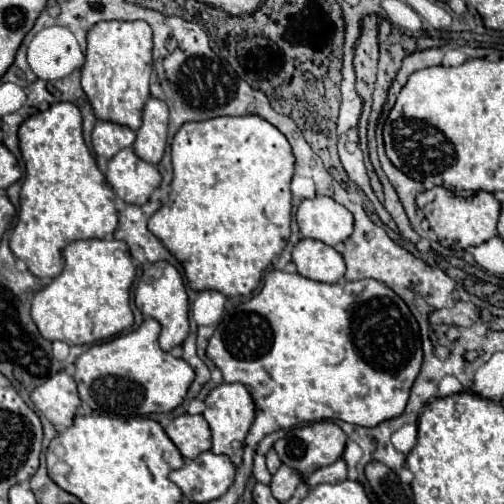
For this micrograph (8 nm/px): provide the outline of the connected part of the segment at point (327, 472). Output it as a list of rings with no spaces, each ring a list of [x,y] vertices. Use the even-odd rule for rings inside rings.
[[[335,461],[333,465],[327,465],[327,467],[321,467],[317,469],[313,475],[309,475],[305,479],[305,487],[313,489],[315,485],[319,483],[337,483],[337,481],[345,481],[347,479],[347,473],[345,473],[345,461]]]

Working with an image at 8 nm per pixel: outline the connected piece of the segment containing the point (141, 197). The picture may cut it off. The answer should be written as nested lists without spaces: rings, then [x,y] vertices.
[[[131,147],[121,149],[109,161],[105,177],[113,191],[125,203],[133,205],[143,205],[145,201],[149,201],[151,193],[161,183],[161,173],[157,171],[157,167],[139,159]]]

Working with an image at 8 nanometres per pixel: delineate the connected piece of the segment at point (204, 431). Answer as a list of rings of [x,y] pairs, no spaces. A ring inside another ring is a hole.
[[[185,413],[181,417],[175,417],[167,425],[165,433],[177,445],[185,459],[193,459],[199,453],[211,449],[211,431],[203,415]]]

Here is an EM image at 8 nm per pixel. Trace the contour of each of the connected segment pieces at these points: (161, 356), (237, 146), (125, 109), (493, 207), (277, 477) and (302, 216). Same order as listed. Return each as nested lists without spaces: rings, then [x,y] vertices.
[[[145,319],[135,331],[89,347],[75,363],[81,401],[97,413],[117,417],[169,413],[179,407],[195,379],[195,371],[185,359],[177,359],[159,347],[159,331],[161,325],[155,319]]]
[[[239,115],[239,117],[215,117],[215,119],[207,119],[207,121],[191,121],[185,123],[177,135],[173,137],[171,143],[171,159],[173,159],[173,183],[171,183],[171,193],[169,193],[169,201],[149,219],[149,231],[155,237],[161,237],[161,243],[179,259],[179,263],[185,269],[185,277],[189,279],[189,287],[195,291],[203,291],[203,289],[215,289],[219,293],[225,293],[227,297],[241,297],[241,295],[249,295],[253,289],[259,284],[264,284],[264,274],[268,273],[273,258],[282,253],[287,245],[288,238],[291,235],[291,177],[295,171],[295,157],[291,151],[289,141],[285,139],[285,135],[271,125],[269,121],[265,121],[259,115]]]
[[[101,21],[89,31],[81,87],[87,93],[97,119],[129,125],[133,131],[139,129],[143,105],[151,97],[151,51],[153,37],[151,27],[145,21]]]
[[[433,187],[417,195],[417,207],[425,213],[433,233],[437,235],[437,241],[443,247],[449,247],[449,249],[477,247],[497,235],[497,219],[501,213],[501,205],[487,191],[479,191],[471,197],[461,197],[461,195],[455,195],[451,189]]]
[[[281,465],[279,471],[273,475],[273,481],[271,481],[273,497],[277,497],[277,501],[281,501],[281,503],[289,501],[299,483],[301,483],[299,471],[291,469],[289,465]]]
[[[317,195],[299,205],[297,225],[303,237],[337,245],[353,233],[353,215],[333,197]]]

